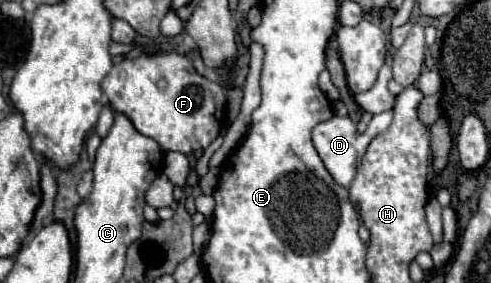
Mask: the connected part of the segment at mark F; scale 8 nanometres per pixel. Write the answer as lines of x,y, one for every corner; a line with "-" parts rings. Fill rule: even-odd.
177,51
139,55
113,65
101,83
101,91
109,99
111,109
127,115
141,135
155,139
163,151
179,151
185,155
207,149
219,135
227,103
225,89
201,77
193,61

